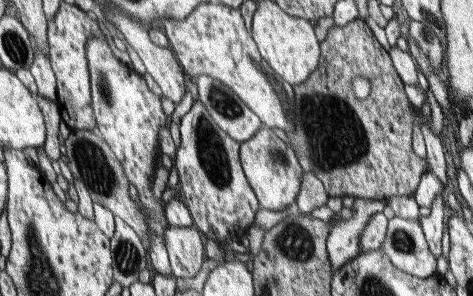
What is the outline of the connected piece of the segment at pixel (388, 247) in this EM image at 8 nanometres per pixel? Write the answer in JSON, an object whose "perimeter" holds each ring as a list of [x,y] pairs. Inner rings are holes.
{"perimeter":[[[418,218],[388,220],[388,234],[380,248],[398,270],[414,278],[430,278],[436,274],[436,256],[428,250]]]}

